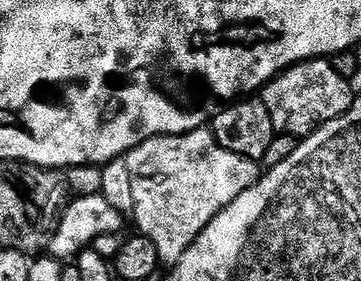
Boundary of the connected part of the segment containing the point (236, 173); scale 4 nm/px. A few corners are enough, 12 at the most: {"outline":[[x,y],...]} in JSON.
{"outline":[[198,130],[126,149],[128,216],[171,260],[251,165]]}

